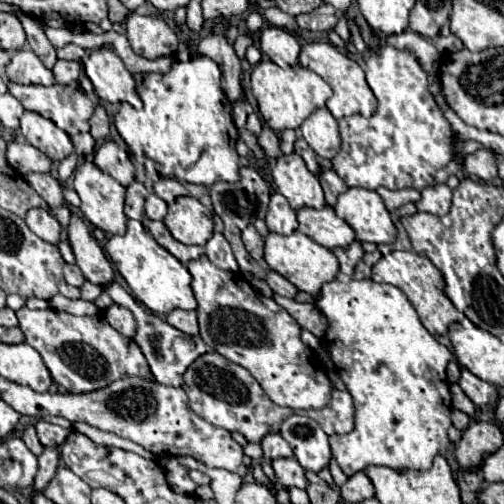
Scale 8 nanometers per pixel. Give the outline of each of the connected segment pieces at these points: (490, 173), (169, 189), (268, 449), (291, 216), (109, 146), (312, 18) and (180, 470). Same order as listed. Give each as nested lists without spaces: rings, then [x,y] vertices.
[[[479,149],[471,155],[465,155],[465,169],[483,181],[491,181],[497,177],[497,153]]]
[[[163,177],[161,181],[157,181],[157,183],[153,185],[153,191],[155,191],[165,203],[169,203],[169,195],[173,195],[173,197],[191,195],[191,193],[183,187],[183,183],[179,183],[177,179],[171,179],[171,177]]]
[[[279,433],[265,435],[265,439],[261,441],[261,449],[263,449],[265,461],[273,461],[277,457],[291,457],[293,455],[291,447],[285,443],[285,439]]]
[[[277,191],[271,195],[271,203],[269,203],[265,221],[267,221],[269,231],[279,233],[279,235],[291,235],[297,229],[295,211],[291,209],[289,201]]]
[[[105,141],[103,145],[97,147],[93,163],[113,179],[117,179],[121,185],[129,185],[135,179],[135,167],[129,161],[127,149],[121,147],[115,141]]]
[[[321,5],[317,9],[313,9],[311,13],[303,13],[295,17],[295,23],[299,29],[307,29],[307,31],[329,31],[333,29],[333,25],[339,21],[339,11],[333,5]]]
[[[161,457],[159,463],[161,463],[161,467],[163,467],[165,475],[167,475],[167,481],[173,487],[173,491],[187,493],[187,495],[195,493],[197,485],[187,477],[187,469],[179,465],[177,457]]]

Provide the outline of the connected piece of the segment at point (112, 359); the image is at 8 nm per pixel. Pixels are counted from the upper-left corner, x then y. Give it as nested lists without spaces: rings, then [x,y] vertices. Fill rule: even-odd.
[[[21,307],[17,311],[17,319],[19,329],[25,335],[25,343],[29,343],[43,357],[53,381],[63,385],[71,393],[89,393],[107,387],[109,383],[125,375],[151,377],[149,365],[135,341],[115,331],[103,315],[75,317],[65,311],[31,311],[27,307]]]

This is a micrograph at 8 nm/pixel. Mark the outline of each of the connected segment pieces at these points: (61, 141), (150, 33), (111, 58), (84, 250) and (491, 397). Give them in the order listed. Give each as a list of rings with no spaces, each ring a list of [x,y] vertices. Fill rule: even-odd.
[[[33,111],[23,113],[21,133],[33,147],[43,151],[53,161],[61,161],[73,151],[73,143],[69,135],[61,131],[51,119],[41,117],[39,113]]]
[[[131,13],[125,25],[127,25],[127,39],[137,55],[157,59],[173,55],[177,51],[179,45],[177,33],[161,17]]]
[[[101,47],[89,53],[89,59],[85,63],[85,73],[91,79],[95,93],[109,103],[121,103],[127,101],[135,109],[141,109],[141,97],[135,91],[135,79],[121,61],[121,57],[109,49]]]
[[[71,213],[69,219],[69,243],[75,253],[75,263],[83,271],[85,279],[89,279],[95,285],[103,285],[113,279],[113,267],[109,259],[105,257],[103,249],[99,247],[97,239],[89,231],[89,225],[79,215]]]
[[[461,369],[459,385],[461,385],[461,389],[465,391],[465,395],[467,395],[477,407],[479,407],[479,405],[487,405],[487,403],[497,403],[497,399],[499,399],[497,389],[495,389],[491,383],[475,377],[469,369]]]

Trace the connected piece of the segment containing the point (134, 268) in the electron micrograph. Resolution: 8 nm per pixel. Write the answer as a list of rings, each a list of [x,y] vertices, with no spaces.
[[[127,221],[127,233],[113,235],[105,245],[111,261],[115,263],[117,271],[123,275],[127,285],[133,291],[133,297],[149,307],[157,315],[167,315],[173,309],[197,309],[197,301],[191,289],[191,275],[187,267],[173,257],[167,249],[163,249],[151,233],[141,225],[141,221]]]

